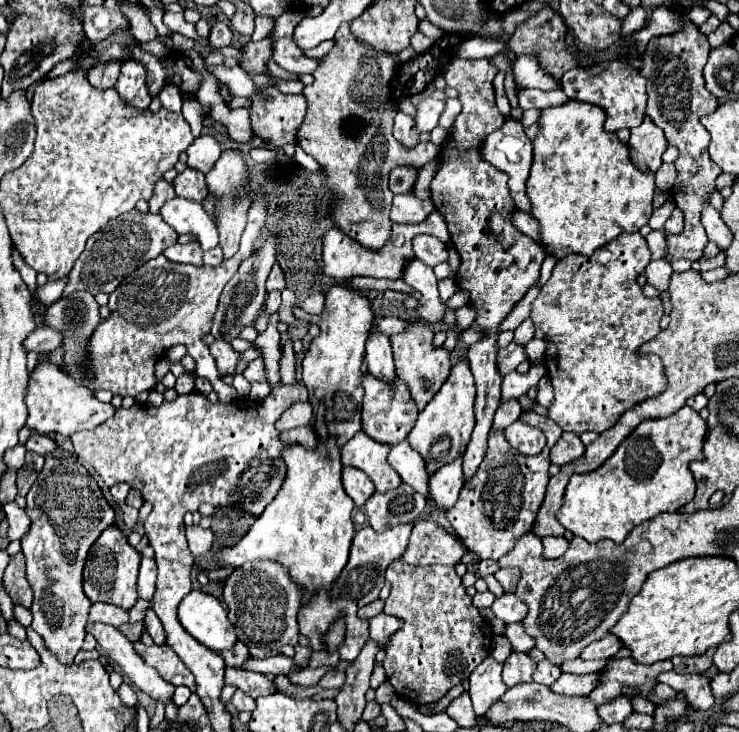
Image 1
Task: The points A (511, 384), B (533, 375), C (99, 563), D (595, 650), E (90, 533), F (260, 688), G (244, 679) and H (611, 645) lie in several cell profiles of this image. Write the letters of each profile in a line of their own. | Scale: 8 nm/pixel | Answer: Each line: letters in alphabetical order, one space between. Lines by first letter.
A B
C
D H
E
F G

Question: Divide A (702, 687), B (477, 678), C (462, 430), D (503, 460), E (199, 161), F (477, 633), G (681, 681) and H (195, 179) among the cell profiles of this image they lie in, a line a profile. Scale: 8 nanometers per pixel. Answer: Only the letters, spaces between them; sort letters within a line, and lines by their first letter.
A G
B
C
D
E
F
H

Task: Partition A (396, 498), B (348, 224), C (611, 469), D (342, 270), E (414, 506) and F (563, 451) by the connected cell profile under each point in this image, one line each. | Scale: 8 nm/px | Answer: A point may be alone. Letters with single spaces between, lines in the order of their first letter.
A E
B
C
D
F

